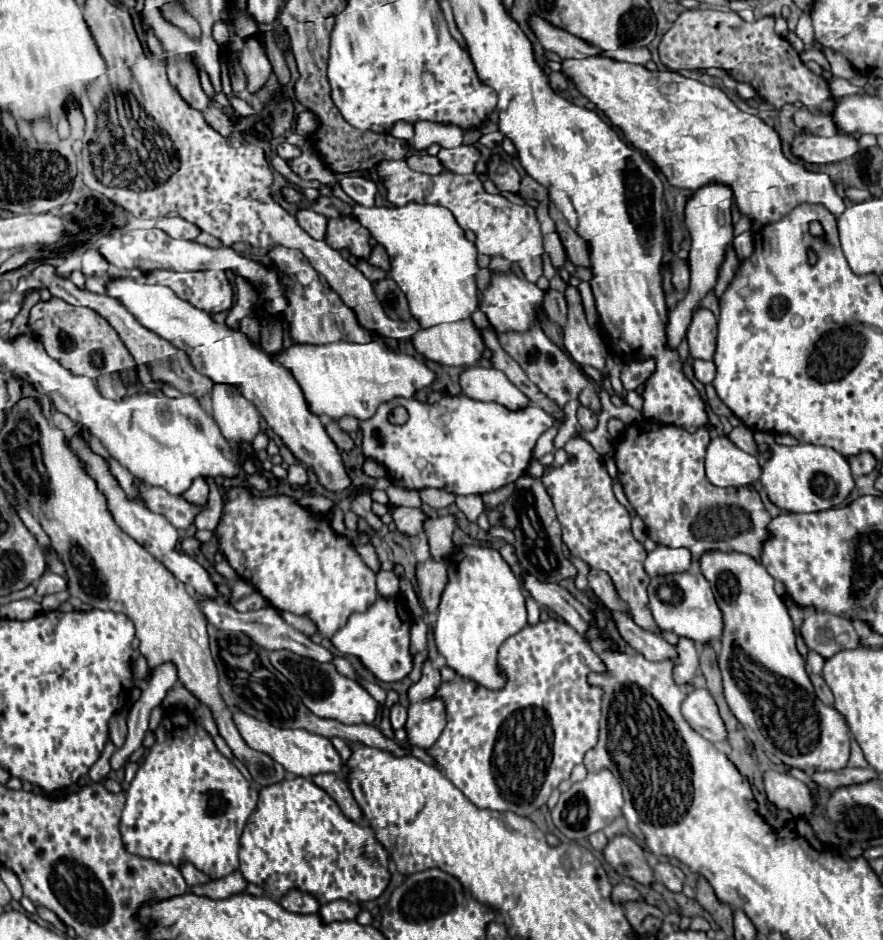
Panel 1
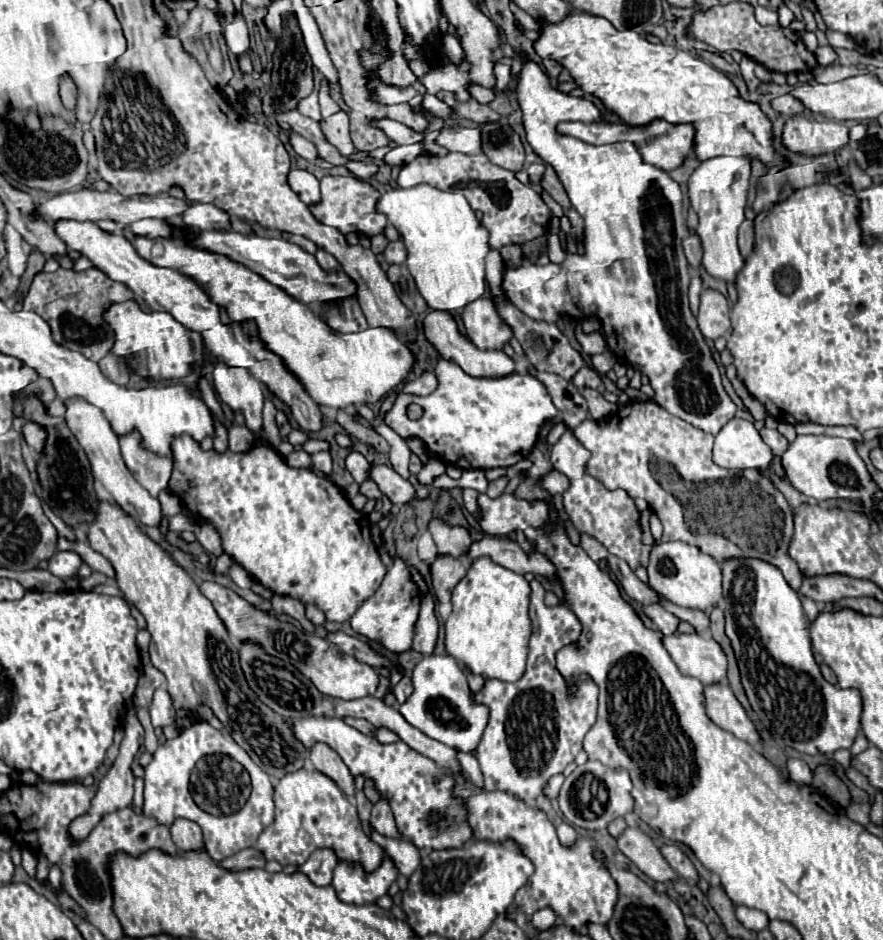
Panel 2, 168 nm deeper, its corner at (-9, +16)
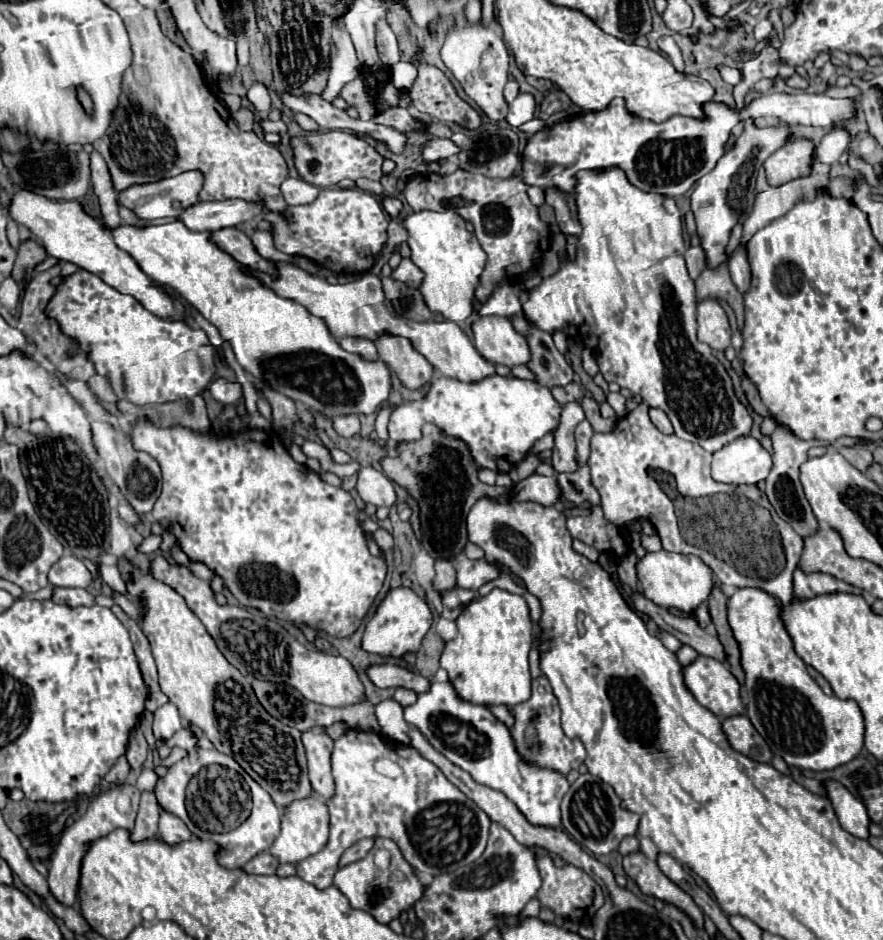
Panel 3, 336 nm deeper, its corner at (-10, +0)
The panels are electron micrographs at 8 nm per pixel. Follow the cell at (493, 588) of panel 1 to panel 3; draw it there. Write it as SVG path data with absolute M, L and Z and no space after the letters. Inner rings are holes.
M491 590L483 598L475 598L457 618L459 634L445 644L441 668L447 670L449 682L463 700L479 706L515 706L531 698L529 650L533 640L533 622L527 602L505 590Z

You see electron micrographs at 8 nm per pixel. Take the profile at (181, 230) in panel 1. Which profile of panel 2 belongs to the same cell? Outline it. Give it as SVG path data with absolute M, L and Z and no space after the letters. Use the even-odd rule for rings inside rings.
M190 204L182 222L200 230L230 230L230 216L212 204Z

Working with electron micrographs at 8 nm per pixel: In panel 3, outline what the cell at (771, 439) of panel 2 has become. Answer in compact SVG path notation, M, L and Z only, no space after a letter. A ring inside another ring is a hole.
M777 428L773 434L771 434L771 440L773 440L773 470L771 474L767 476L767 488L765 488L765 494L771 502L771 506L775 508L775 512L779 514L781 520L785 520L787 524L791 524L791 528L807 538L807 536L813 536L819 526L817 526L817 518L803 494L803 486L801 486L801 480L799 480L799 466L809 458L807 456L807 450L813 446L813 442L805 442L805 440L799 440L797 436Z

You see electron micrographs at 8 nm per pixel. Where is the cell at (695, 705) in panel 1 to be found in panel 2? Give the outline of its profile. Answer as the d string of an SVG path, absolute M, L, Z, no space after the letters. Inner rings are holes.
M726 680L704 686L704 706L708 718L720 728L732 732L740 740L746 740L748 744L760 742L754 722L748 718L748 714L732 694Z

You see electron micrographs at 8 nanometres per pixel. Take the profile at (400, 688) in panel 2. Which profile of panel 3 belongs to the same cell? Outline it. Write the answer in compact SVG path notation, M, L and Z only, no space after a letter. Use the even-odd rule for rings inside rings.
M397 688L395 694L393 694L393 698L395 698L401 706L409 706L409 704L415 704L417 694L411 692L411 690L407 690L407 688Z

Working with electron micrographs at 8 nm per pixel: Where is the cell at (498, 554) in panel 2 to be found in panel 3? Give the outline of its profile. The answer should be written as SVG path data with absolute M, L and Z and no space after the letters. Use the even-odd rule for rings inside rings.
M461 558L461 560L453 560L455 564L455 572L457 572L457 586L459 588L469 588L469 590L477 590L481 588L485 582L493 580L499 576L499 568L491 566L485 560L469 560L469 558Z

